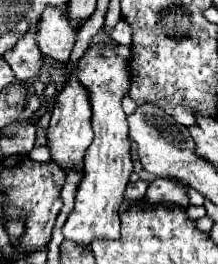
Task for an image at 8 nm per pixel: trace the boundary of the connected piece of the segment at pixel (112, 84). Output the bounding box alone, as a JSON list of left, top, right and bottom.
[63,29,133,247]

